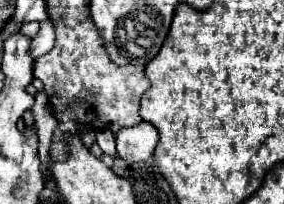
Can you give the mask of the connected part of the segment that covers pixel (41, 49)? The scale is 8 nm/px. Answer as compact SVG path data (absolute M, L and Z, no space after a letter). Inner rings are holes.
M45 19L45 21L41 21L41 29L39 29L37 37L35 37L35 39L31 41L31 45L29 45L31 57L37 59L37 57L49 53L49 51L53 49L53 43L55 43L55 29L53 29L51 21Z

